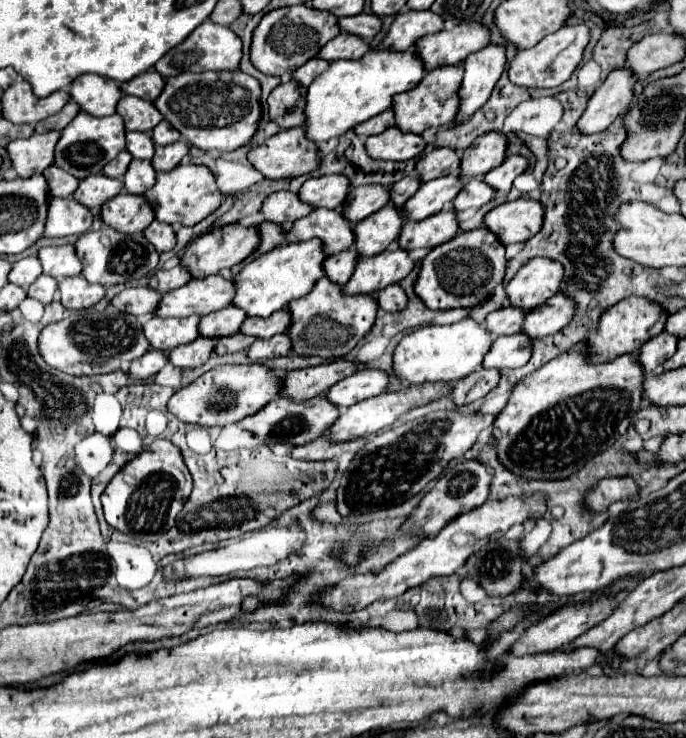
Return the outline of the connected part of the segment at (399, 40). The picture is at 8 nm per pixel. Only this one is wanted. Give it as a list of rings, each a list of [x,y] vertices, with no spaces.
[[[401,12],[395,16],[389,32],[383,38],[383,48],[387,50],[409,50],[421,36],[435,34],[443,30],[443,18],[439,18],[435,12]]]

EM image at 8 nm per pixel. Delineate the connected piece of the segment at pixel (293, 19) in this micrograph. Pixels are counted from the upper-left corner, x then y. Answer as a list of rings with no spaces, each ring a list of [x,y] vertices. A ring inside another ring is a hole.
[[[305,4],[267,12],[253,32],[251,64],[267,76],[283,76],[287,72],[293,72],[295,68],[303,66],[307,60],[315,58],[315,54],[339,34],[335,20],[337,18],[333,14],[327,14],[323,10],[319,12]]]

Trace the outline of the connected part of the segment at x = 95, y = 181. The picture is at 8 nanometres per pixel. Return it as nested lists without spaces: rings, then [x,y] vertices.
[[[93,174],[79,182],[79,188],[73,192],[73,200],[87,208],[101,208],[103,202],[111,200],[121,190],[123,190],[121,180],[111,180],[103,174]]]

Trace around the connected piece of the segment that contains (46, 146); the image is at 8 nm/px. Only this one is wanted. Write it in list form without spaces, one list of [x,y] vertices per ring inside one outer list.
[[[45,132],[9,142],[7,152],[11,158],[11,168],[17,172],[19,178],[41,174],[47,166],[53,164],[53,150],[57,140],[59,132]]]

